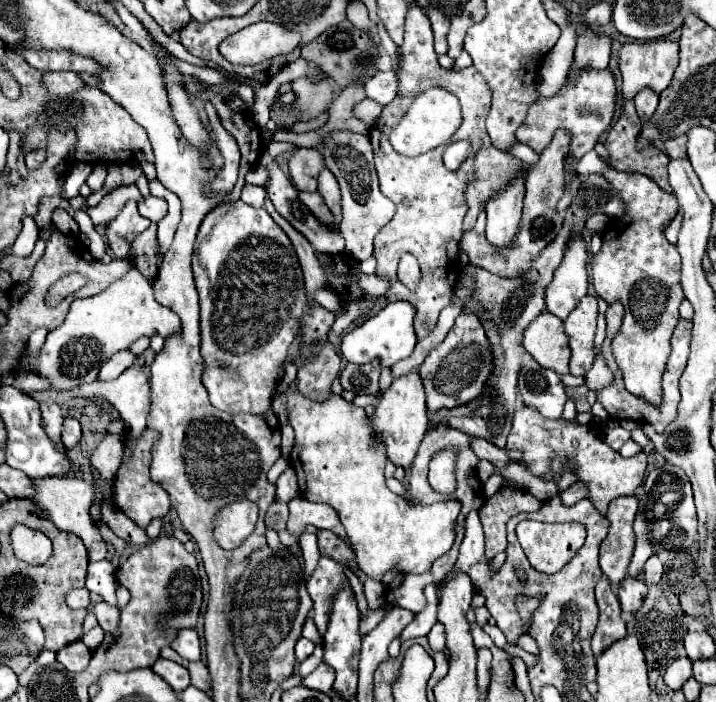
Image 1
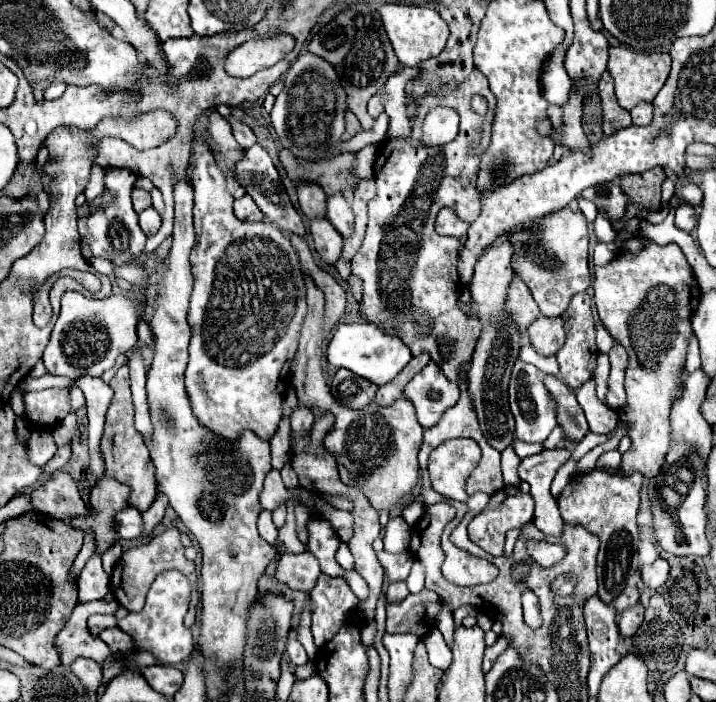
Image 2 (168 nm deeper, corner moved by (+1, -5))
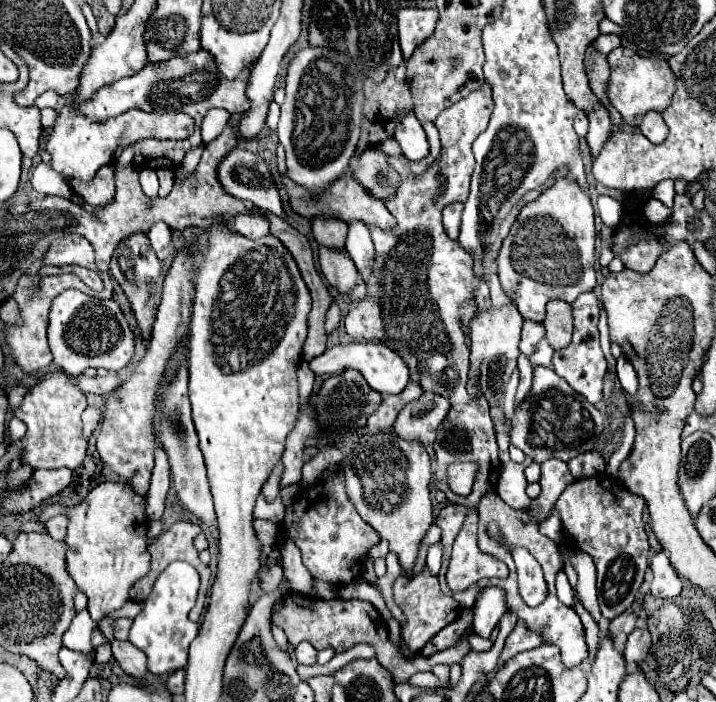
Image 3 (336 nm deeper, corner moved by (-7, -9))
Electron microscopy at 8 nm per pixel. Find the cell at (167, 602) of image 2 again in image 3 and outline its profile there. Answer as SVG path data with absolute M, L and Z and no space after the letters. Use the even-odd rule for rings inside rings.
M185 561L171 563L155 581L155 587L147 601L143 601L141 613L133 619L129 641L147 655L147 669L163 675L187 667L189 643L197 637L199 625L189 621L189 611L195 607L199 589L199 573Z

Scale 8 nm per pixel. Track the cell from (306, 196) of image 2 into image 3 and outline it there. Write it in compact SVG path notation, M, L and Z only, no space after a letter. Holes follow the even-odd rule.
M313 217L313 235L319 245L343 249L343 241L347 235L347 223L339 221L337 217Z

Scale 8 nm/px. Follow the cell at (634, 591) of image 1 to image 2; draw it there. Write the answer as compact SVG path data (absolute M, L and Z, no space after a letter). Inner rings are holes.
M639 603L635 607L629 607L627 611L623 611L621 621L619 621L619 635L633 637L637 633L639 625L643 623L643 613L645 613L645 609Z

